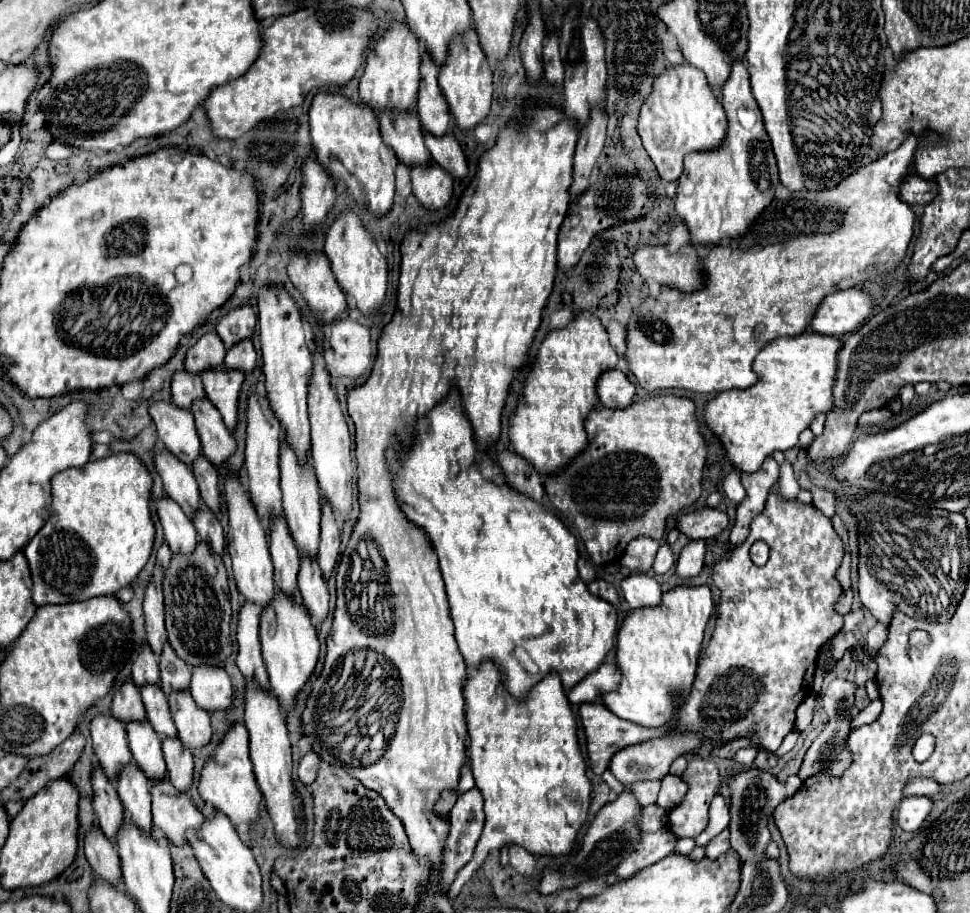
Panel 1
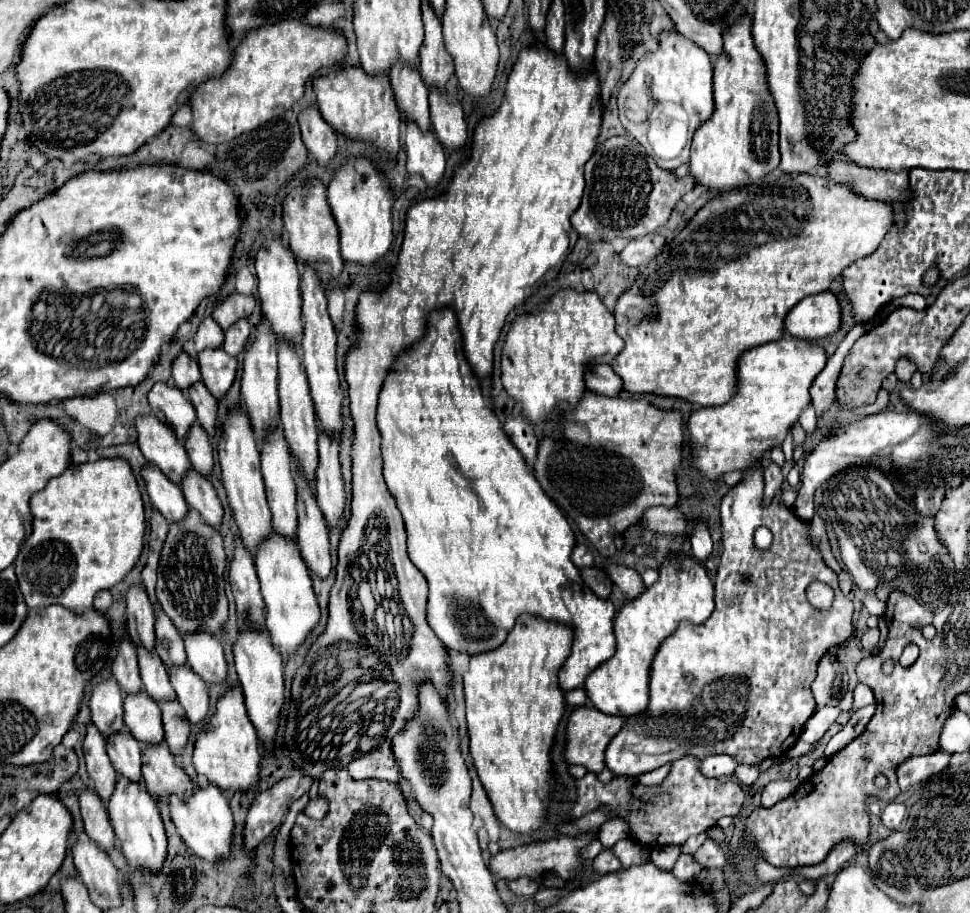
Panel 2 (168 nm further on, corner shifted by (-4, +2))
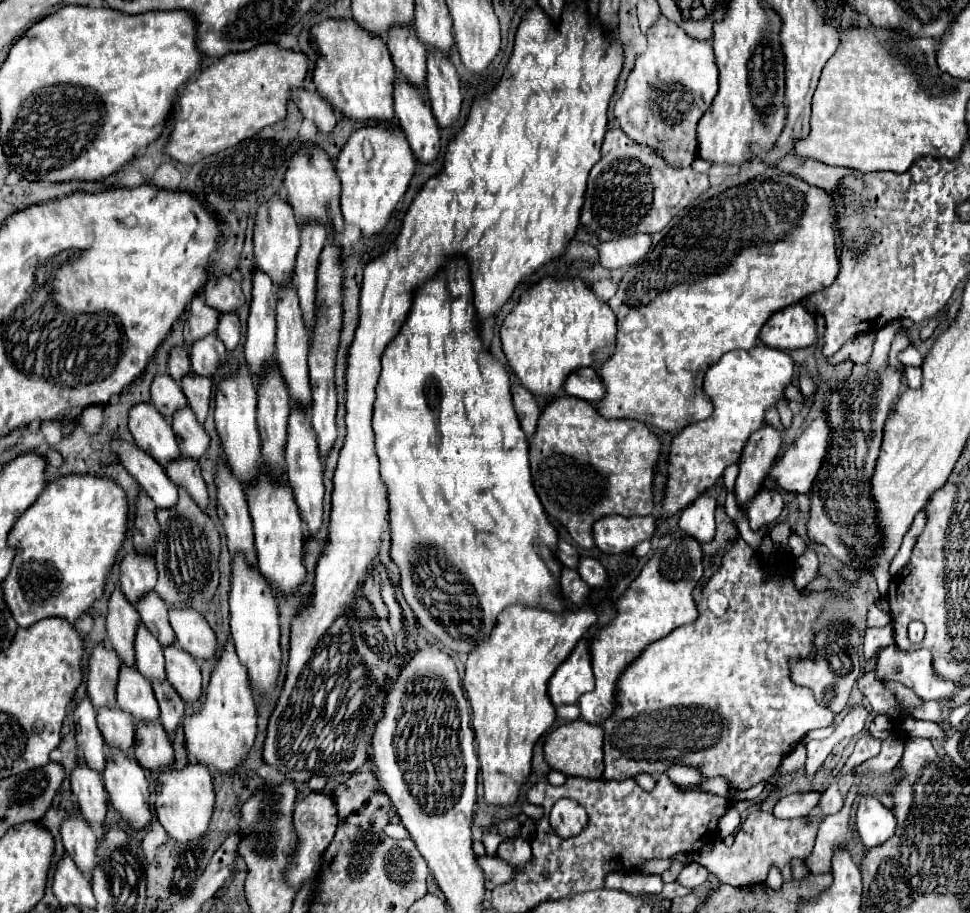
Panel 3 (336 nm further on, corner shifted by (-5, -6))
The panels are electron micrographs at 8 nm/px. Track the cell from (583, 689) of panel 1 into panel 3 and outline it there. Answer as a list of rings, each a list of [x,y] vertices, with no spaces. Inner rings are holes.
[[[560,705],[556,709],[556,715],[558,719],[564,719],[564,721],[576,721],[580,719],[580,707],[578,705]]]

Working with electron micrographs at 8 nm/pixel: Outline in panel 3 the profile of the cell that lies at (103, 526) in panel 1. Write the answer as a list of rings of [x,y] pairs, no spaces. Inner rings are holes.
[[[64,475],[50,481],[38,501],[28,507],[18,523],[14,523],[14,531],[10,533],[10,547],[18,547],[18,555],[14,557],[14,567],[2,587],[18,625],[30,627],[46,617],[64,617],[74,623],[86,609],[90,609],[90,605],[104,593],[106,579],[126,541],[126,529],[128,499],[126,491],[116,481],[96,475]]]

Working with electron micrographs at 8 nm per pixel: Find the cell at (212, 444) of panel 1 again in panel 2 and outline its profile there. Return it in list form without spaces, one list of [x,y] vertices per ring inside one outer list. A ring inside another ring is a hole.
[[[193,383],[193,387],[189,387],[189,399],[195,407],[197,413],[197,421],[201,423],[201,427],[213,435],[215,433],[215,421],[217,421],[217,399],[213,399],[213,395],[209,395],[207,387],[203,383]]]

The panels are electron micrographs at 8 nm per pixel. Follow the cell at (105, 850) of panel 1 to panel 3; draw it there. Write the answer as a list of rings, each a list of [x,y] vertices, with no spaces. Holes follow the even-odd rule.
[[[78,765],[72,773],[72,793],[76,795],[82,817],[92,827],[104,827],[108,813],[108,799],[102,787],[102,775]]]

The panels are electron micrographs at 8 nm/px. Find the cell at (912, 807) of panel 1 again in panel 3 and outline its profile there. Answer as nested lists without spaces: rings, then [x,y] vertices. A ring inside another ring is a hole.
[[[862,797],[856,813],[856,833],[866,847],[882,845],[896,831],[894,813],[880,801]]]

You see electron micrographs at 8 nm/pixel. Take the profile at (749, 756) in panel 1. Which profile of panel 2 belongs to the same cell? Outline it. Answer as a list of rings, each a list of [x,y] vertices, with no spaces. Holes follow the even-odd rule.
[[[715,755],[715,757],[705,757],[699,761],[699,771],[705,777],[721,779],[723,775],[733,775],[737,769],[737,763],[733,757],[727,755]]]

